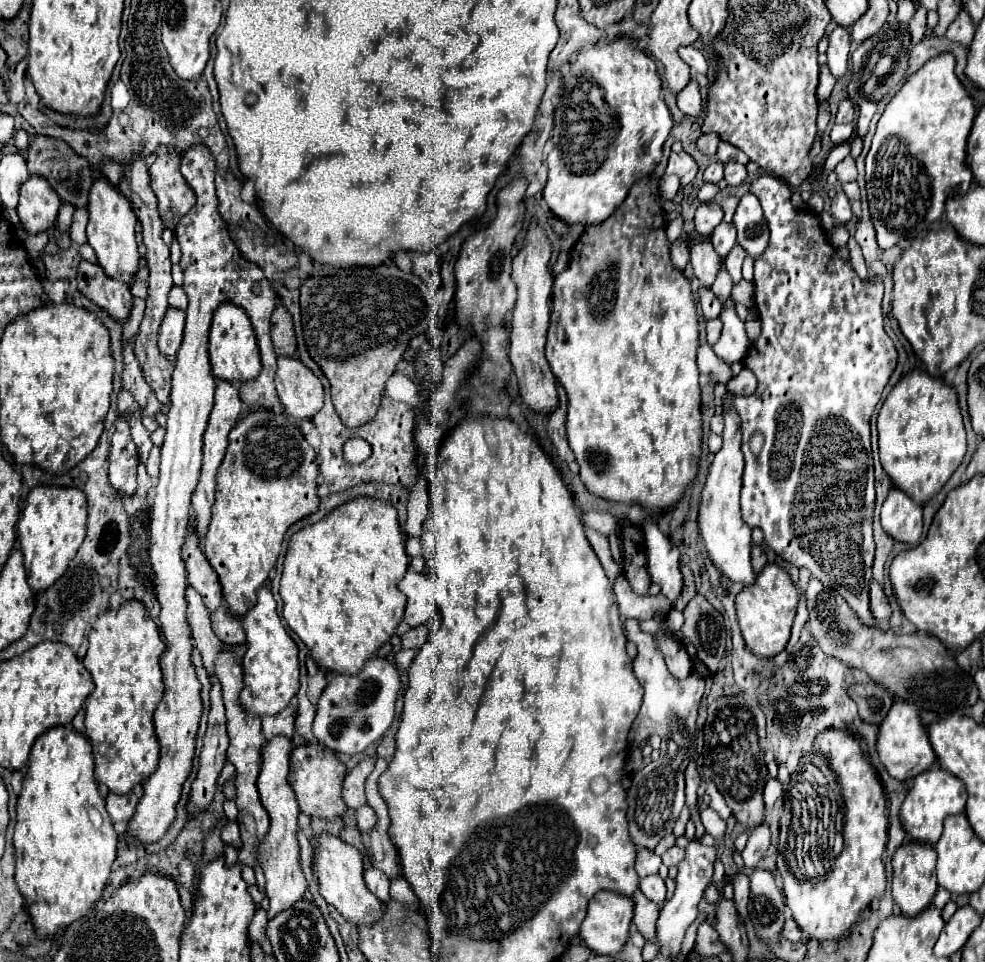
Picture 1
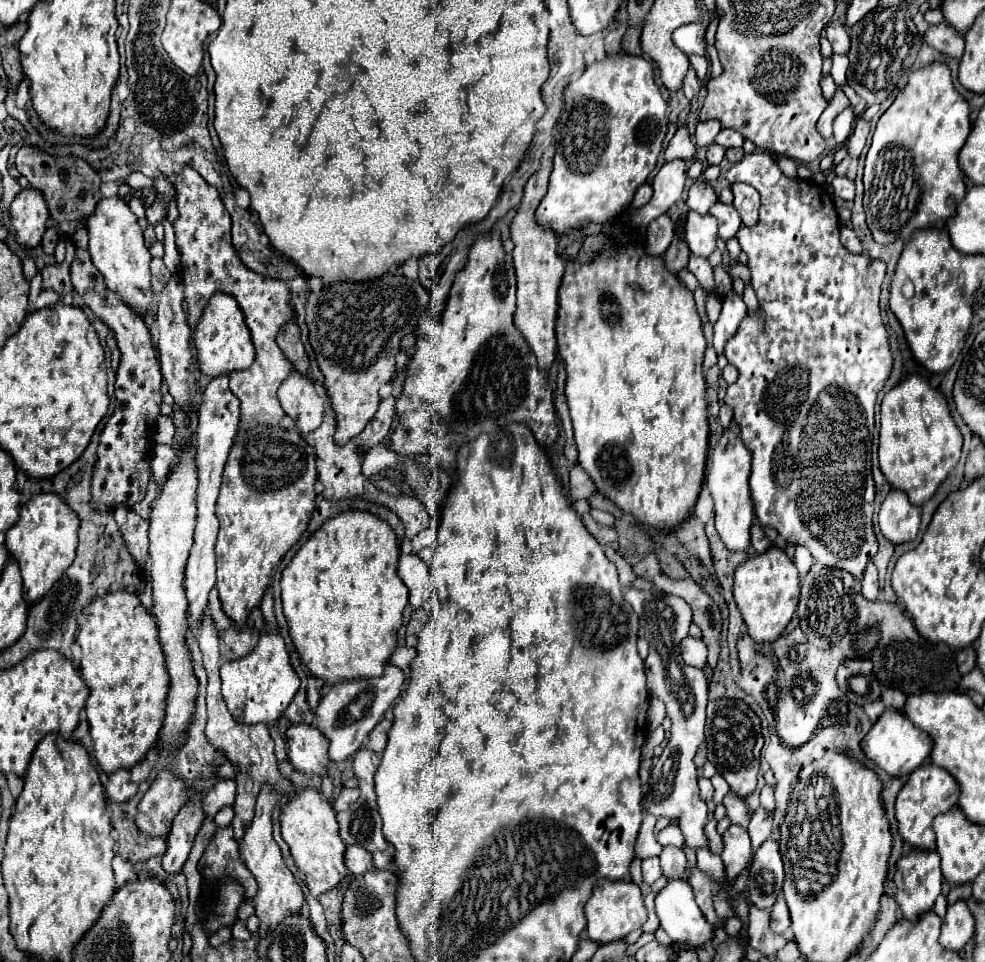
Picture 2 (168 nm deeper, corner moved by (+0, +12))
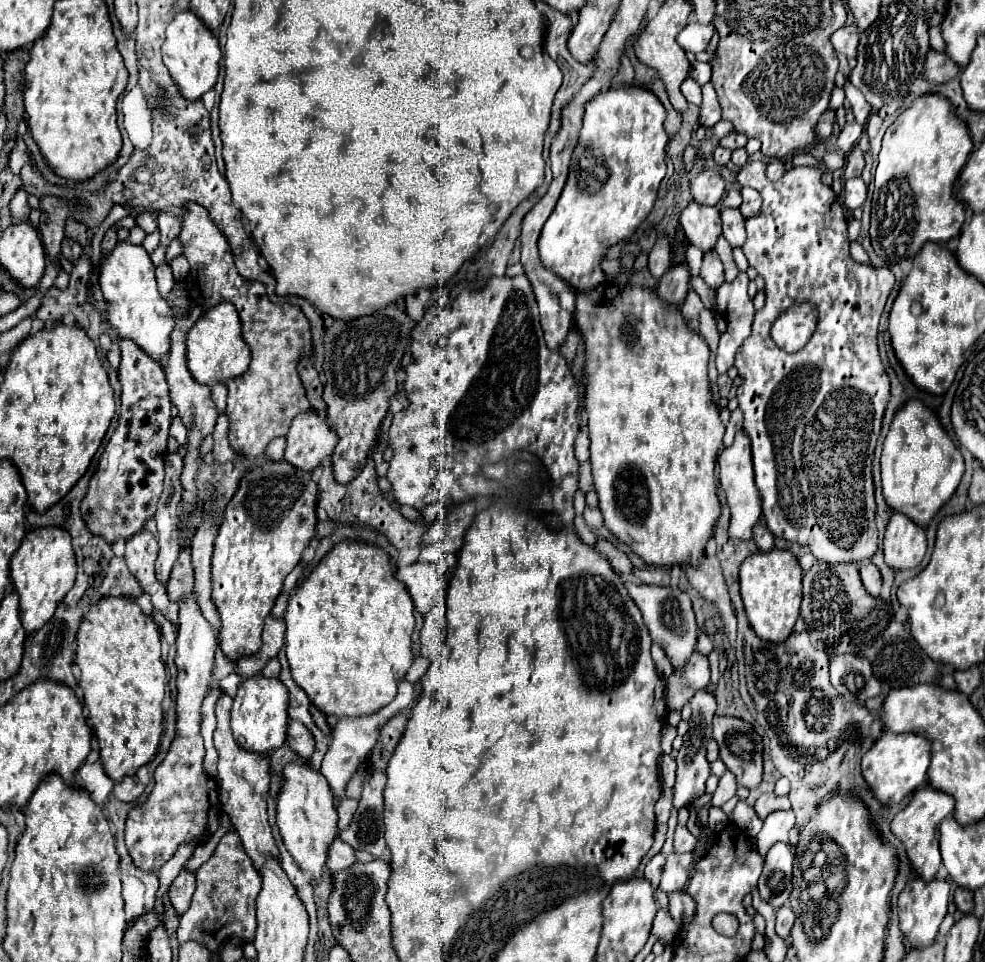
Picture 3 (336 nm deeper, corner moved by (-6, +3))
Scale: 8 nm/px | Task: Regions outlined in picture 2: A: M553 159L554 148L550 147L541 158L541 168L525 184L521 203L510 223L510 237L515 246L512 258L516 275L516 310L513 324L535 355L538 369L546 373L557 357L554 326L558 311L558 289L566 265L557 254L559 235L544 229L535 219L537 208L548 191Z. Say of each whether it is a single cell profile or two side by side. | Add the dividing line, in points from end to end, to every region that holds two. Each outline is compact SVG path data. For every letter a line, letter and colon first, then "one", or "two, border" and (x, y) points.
A: one

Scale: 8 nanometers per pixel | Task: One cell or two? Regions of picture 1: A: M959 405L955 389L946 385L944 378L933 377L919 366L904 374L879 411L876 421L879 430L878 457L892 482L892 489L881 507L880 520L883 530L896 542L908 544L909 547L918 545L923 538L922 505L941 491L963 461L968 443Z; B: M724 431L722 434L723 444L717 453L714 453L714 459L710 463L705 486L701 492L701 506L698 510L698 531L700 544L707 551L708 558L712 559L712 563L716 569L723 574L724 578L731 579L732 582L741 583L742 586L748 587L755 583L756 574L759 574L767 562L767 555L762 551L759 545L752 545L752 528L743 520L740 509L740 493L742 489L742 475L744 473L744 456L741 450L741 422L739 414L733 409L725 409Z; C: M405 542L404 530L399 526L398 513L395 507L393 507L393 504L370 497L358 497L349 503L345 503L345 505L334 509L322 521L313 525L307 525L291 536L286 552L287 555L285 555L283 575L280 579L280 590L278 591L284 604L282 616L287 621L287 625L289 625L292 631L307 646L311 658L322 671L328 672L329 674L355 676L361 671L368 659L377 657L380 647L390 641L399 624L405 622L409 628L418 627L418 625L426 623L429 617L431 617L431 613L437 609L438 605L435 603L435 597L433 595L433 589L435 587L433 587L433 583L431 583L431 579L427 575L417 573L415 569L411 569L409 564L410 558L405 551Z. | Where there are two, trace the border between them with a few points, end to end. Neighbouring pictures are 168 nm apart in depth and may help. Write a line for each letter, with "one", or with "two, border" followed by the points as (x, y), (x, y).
A: two, border (892, 486), (902, 490), (921, 506)
B: two, border (752, 545), (750, 563), (751, 568), (756, 573)
C: two, border (409, 566), (396, 584), (406, 596), (406, 605), (403, 611), (404, 621)

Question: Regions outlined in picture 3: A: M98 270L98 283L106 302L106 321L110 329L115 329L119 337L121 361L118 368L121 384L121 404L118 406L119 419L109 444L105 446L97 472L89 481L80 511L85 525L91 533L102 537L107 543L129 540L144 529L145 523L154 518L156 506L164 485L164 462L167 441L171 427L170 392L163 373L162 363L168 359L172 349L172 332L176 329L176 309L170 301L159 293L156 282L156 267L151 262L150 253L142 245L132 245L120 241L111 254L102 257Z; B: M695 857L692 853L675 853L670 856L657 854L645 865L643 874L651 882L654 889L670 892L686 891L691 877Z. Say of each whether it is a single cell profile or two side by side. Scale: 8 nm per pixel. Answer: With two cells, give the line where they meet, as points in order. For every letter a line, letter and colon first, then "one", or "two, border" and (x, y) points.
A: two, border (119, 339), (128, 339), (156, 362), (161, 363)
B: two, border (666, 857), (661, 873), (658, 888)

